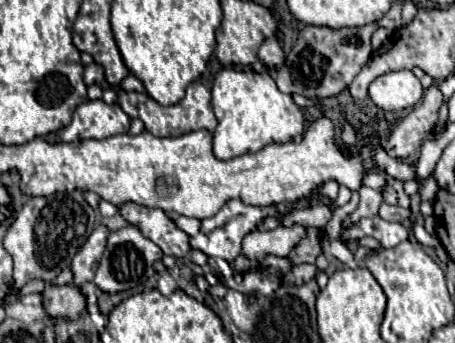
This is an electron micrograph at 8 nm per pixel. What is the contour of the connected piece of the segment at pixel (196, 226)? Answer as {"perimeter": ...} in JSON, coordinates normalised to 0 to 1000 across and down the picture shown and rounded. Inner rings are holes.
{"perimeter":[[[391,633],[391,644],[382,638],[382,650],[404,673],[404,679],[413,679],[418,691],[431,685],[435,673],[440,673],[440,644],[435,638],[426,638],[426,633]]]}

